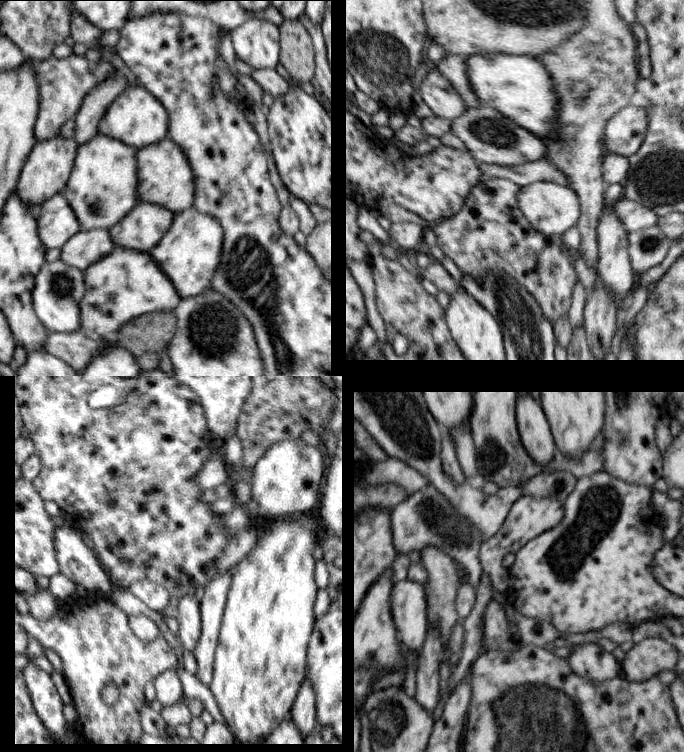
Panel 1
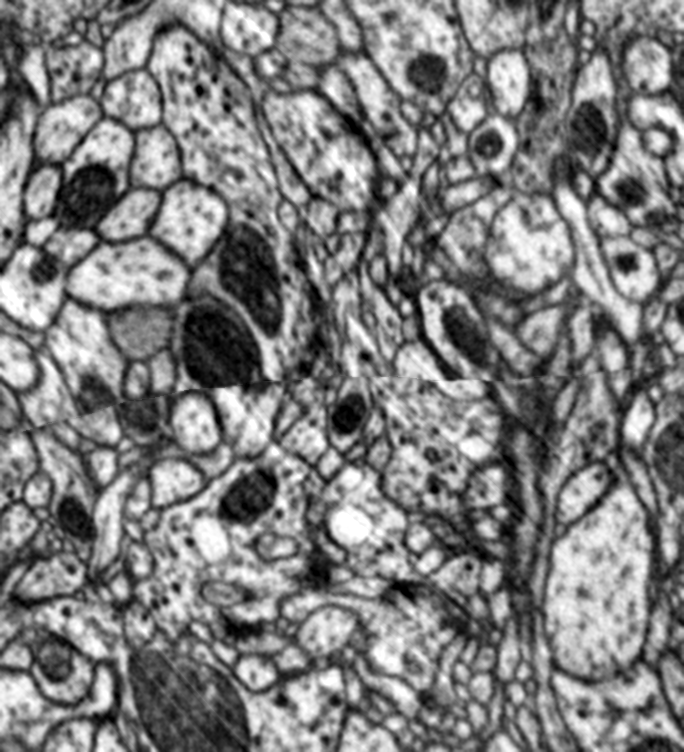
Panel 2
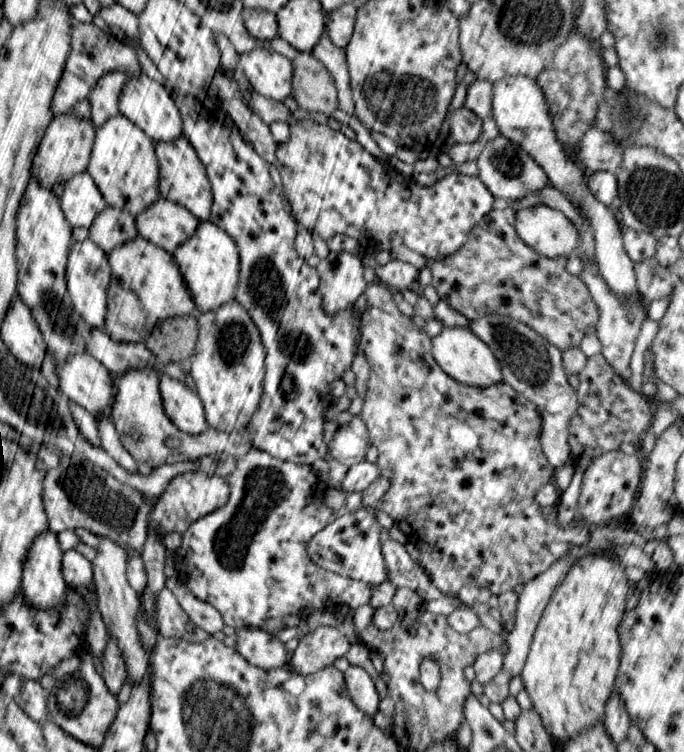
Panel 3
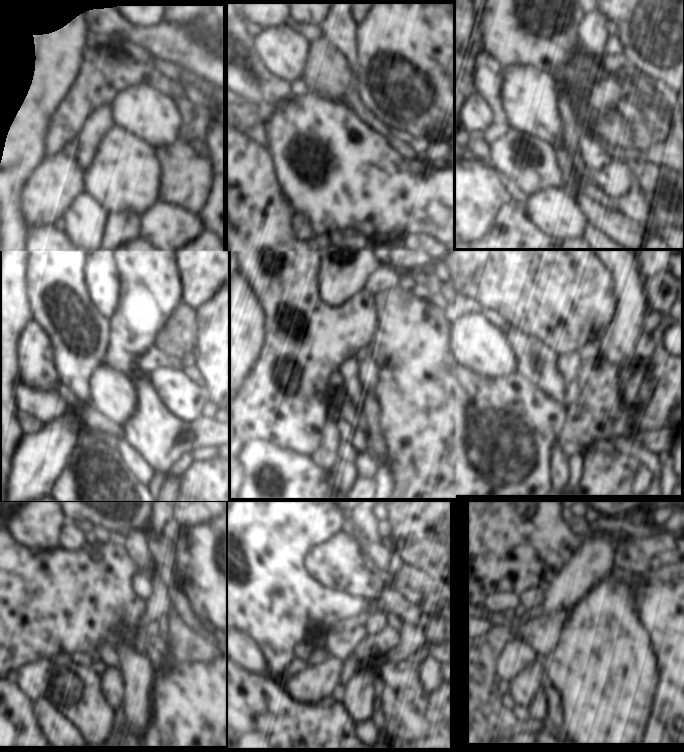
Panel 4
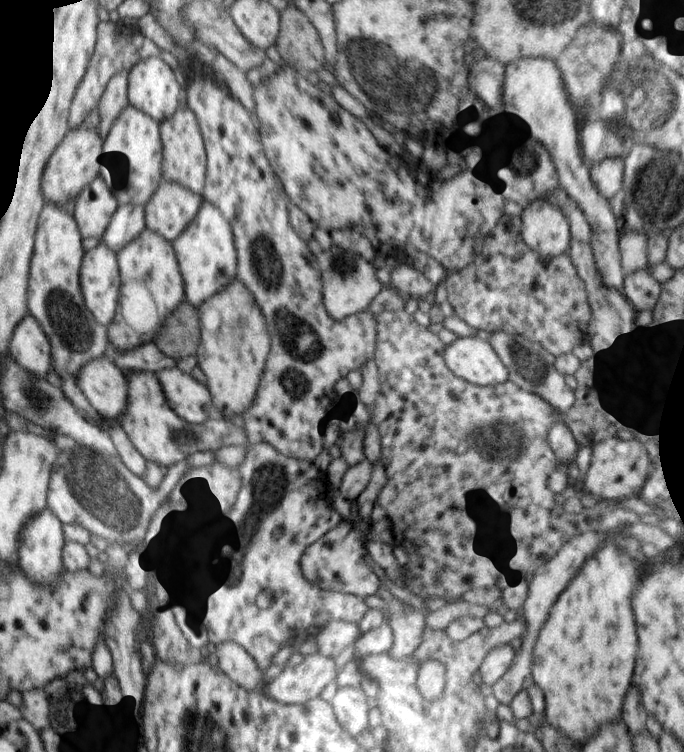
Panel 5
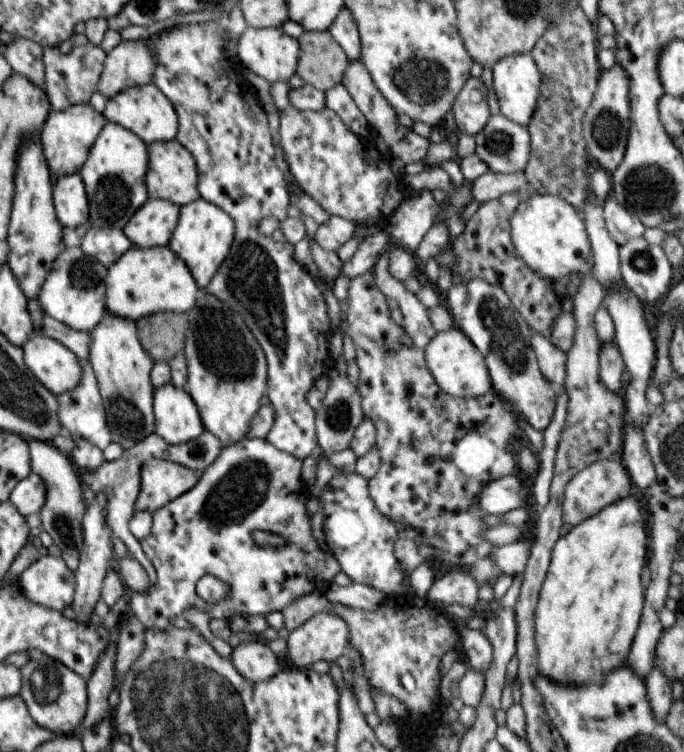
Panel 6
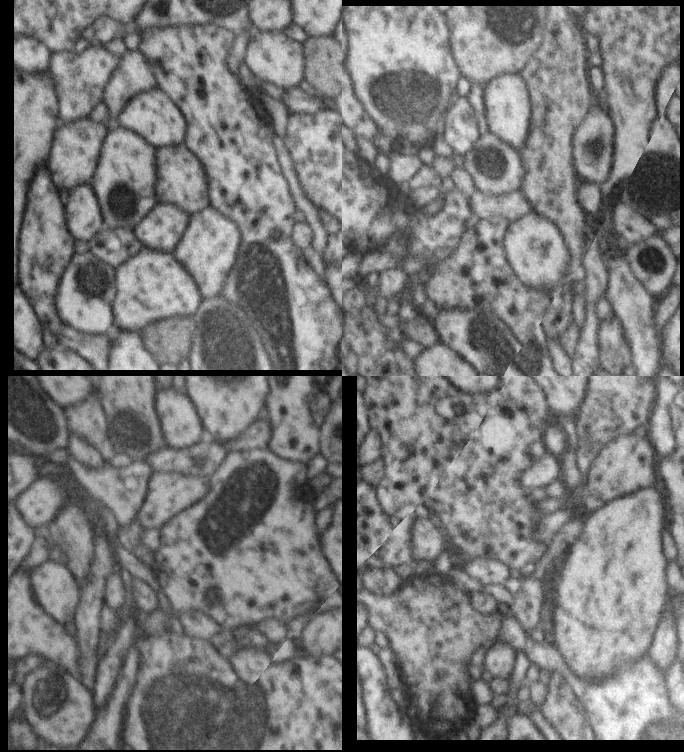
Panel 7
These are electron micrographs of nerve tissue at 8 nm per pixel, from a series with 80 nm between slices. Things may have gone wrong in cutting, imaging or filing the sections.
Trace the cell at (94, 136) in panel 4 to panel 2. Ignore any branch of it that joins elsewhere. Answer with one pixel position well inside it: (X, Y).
(130, 46)

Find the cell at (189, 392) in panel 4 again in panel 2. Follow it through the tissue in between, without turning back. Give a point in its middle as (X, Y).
(195, 424)

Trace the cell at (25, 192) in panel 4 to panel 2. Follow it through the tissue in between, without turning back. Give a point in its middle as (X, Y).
(62, 128)

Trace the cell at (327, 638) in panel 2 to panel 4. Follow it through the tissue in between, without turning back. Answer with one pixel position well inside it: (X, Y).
(316, 683)

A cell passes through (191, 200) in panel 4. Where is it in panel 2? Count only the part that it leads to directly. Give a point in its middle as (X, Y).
(156, 160)

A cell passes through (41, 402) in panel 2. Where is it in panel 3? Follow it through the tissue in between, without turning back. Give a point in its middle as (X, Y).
(109, 439)

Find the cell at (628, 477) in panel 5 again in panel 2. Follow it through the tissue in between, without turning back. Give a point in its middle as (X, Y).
(582, 492)

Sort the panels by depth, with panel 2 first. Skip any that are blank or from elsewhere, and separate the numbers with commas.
2, 6, 7, 1, 3, 5, 4

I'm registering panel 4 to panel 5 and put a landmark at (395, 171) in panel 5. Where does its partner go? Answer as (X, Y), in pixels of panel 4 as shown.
(396, 165)

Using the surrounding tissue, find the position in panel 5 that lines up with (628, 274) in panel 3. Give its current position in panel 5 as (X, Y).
(616, 276)

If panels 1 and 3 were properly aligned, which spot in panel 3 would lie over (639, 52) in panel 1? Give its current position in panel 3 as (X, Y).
(605, 60)

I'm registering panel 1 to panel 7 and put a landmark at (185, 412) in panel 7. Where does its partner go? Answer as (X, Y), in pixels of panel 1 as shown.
(538, 432)

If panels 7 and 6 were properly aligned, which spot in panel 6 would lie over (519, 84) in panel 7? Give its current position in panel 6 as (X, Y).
(532, 67)

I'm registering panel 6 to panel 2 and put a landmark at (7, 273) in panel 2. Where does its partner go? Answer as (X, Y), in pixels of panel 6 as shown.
(43, 277)

